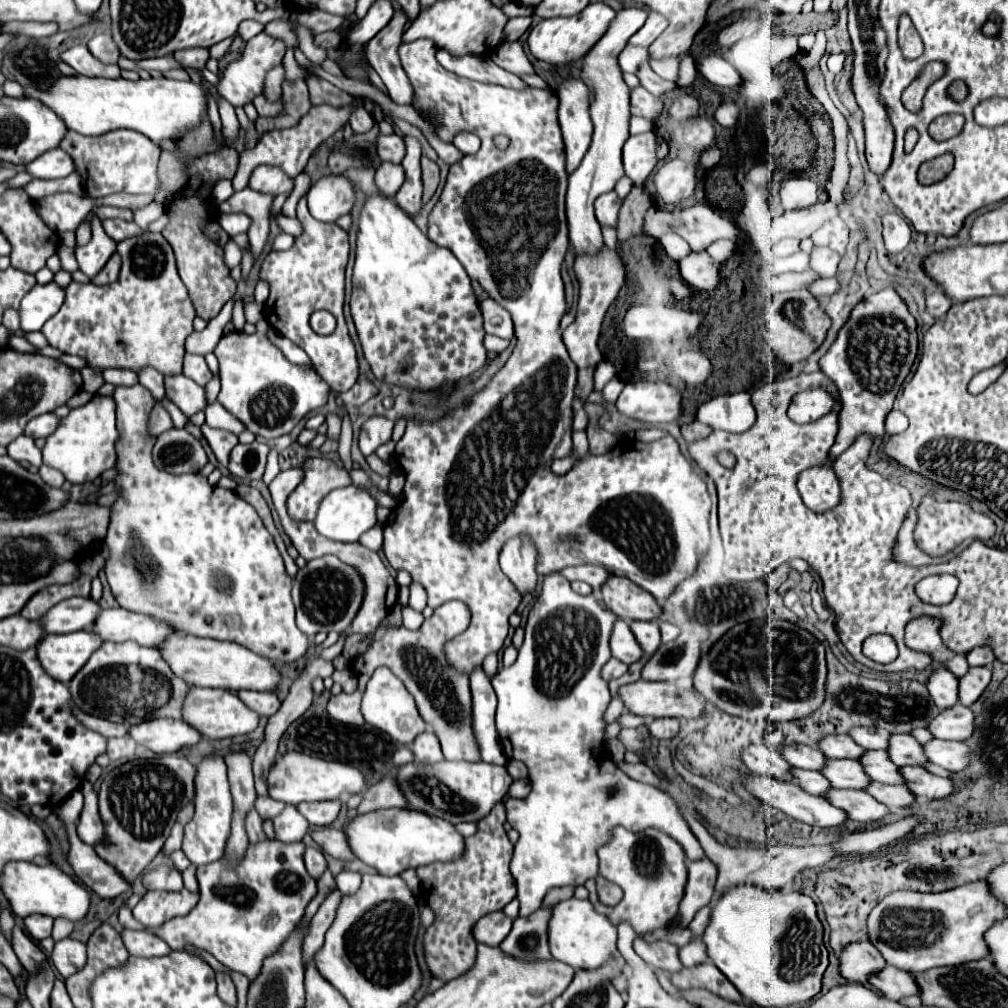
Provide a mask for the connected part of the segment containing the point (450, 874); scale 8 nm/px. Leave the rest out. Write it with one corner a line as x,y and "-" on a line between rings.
498,801
492,811
486,815
486,819
480,819
476,825
476,833
472,837
464,839
464,853
460,859
452,863
430,863
424,867
418,867
418,877
422,881
422,887
428,897
428,905
436,911
436,921
432,927
426,929
424,935
424,949
426,949
426,963
432,971
434,977
440,977
444,981
456,979
464,975
476,961
476,941
472,937
472,925
486,913
504,909
514,897
516,897
516,883
510,873
510,859
512,859
512,849
514,845
508,841
506,831
502,827
504,823
504,803

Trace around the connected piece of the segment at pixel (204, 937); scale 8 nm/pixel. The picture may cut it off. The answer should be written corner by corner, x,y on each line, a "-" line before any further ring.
250,843
236,867
224,857
200,865
200,903
188,915
172,917
158,927
156,935
172,949
182,951
186,945
192,945
210,953
232,971
246,975
250,981
256,979
264,959
282,947
316,895
316,885
304,867
304,849
304,843

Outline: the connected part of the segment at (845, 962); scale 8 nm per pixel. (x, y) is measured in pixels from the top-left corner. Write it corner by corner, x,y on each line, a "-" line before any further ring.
870,941
844,945
842,951
838,953
838,961
840,961
840,975
852,983
862,985
866,985
868,975
880,971
886,965
882,955
874,951
874,945
870,945

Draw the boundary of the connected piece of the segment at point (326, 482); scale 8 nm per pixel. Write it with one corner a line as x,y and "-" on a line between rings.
308,459
304,463
304,481
288,497
288,513
296,521
314,521
322,499
338,489
350,485
350,475
344,467
328,459

